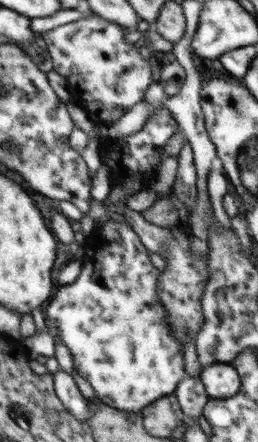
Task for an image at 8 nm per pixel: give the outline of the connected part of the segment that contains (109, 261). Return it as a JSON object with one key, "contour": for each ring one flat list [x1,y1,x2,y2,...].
{"contour":[[112,219,102,226,101,229,99,253,94,258,95,268,91,267,91,269,87,269,87,267,82,267,81,274,75,279,75,282,71,283,71,285,63,285,58,291,55,291,41,311,44,315,45,323,49,328,49,335,63,341,63,345,65,345,69,355,73,358,74,369,93,387,96,397,105,405,108,405,108,407,127,412,141,413,145,407,151,405,151,403,157,401,159,398,174,393,177,384,186,376,185,364,183,362,184,353,181,346,177,344,177,340,173,338,175,334,172,333,170,323,168,323,169,320,167,320,167,312,165,312,165,308,161,304,161,299,159,299,159,275,161,273,151,264,148,250,143,246,139,236,135,234,135,231,126,222,116,222]]}

